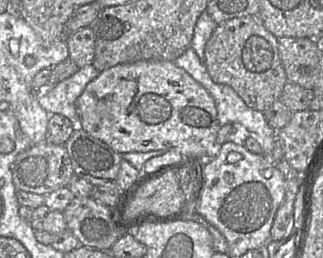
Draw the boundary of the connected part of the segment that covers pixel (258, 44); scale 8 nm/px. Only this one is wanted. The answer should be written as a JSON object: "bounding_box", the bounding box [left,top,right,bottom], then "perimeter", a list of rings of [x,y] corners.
{"bounding_box":[203,16,288,112],"perimeter":[[[258,16],[217,24],[206,43],[203,63],[214,82],[231,87],[248,107],[259,112],[279,101],[288,82],[279,56],[278,38],[264,27]]]}

